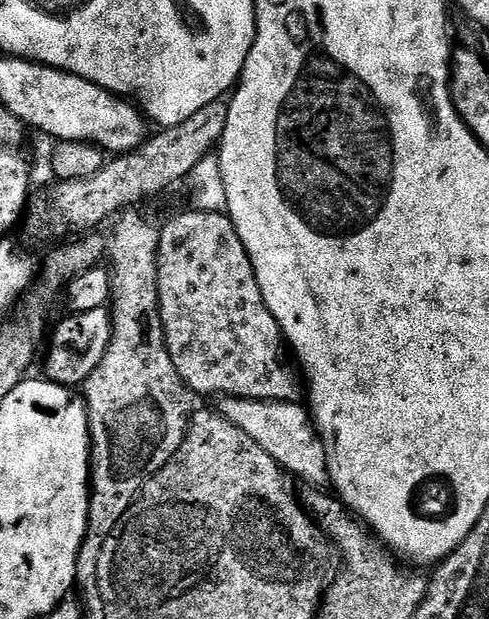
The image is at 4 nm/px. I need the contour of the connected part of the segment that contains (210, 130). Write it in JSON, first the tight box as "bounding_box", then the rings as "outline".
{"bounding_box":[24,100,228,241],"outline":[[[225,100],[208,103],[208,107],[200,107],[192,119],[188,119],[179,125],[162,127],[158,134],[151,136],[146,144],[134,149],[130,153],[124,153],[107,160],[106,166],[96,175],[88,179],[76,179],[75,181],[58,181],[54,183],[47,193],[42,193],[29,202],[24,214],[24,226],[26,233],[36,241],[42,237],[60,237],[70,229],[86,229],[82,231],[94,231],[101,221],[109,222],[116,214],[127,207],[137,206],[137,201],[148,197],[154,197],[165,189],[173,187],[177,181],[183,181],[191,176],[193,169],[207,154],[213,154],[217,150],[218,143],[224,135],[224,127],[228,127],[228,104]]]}

